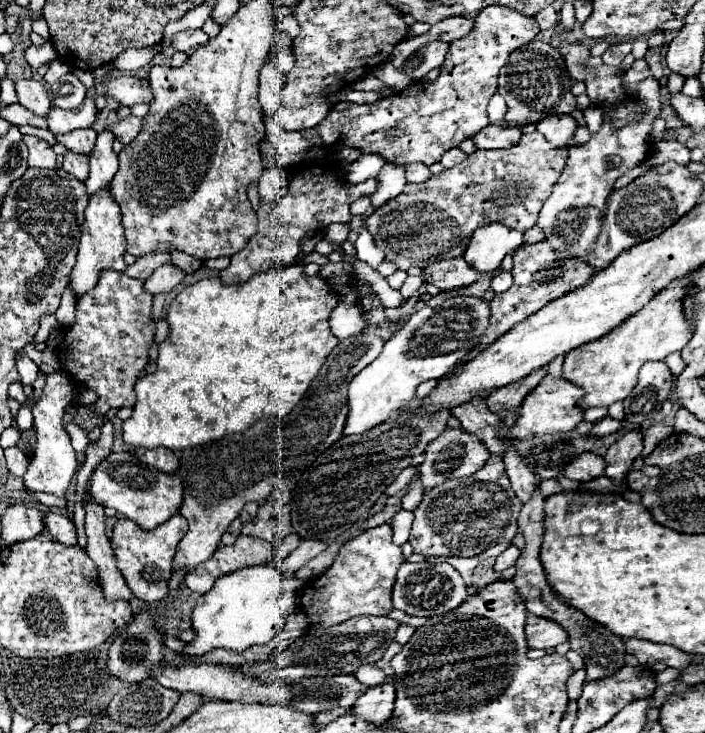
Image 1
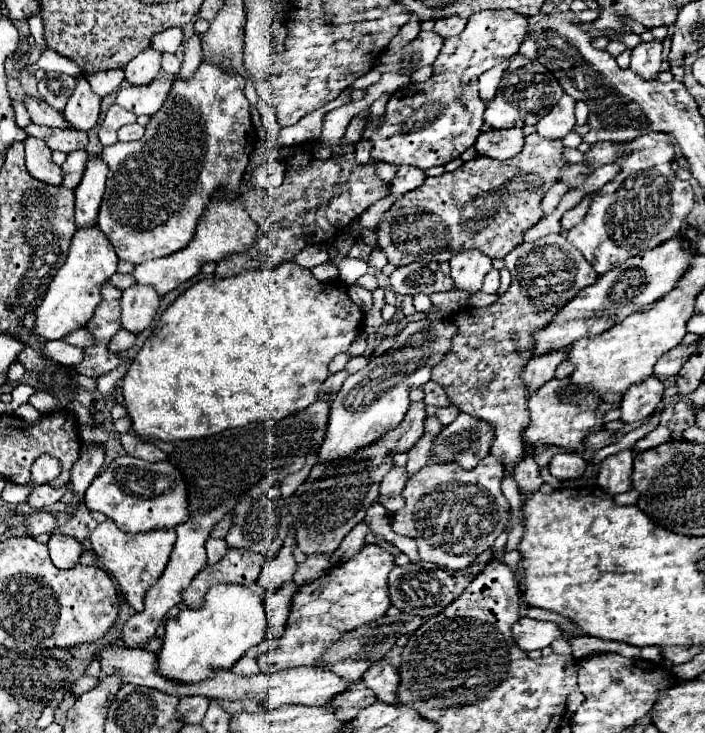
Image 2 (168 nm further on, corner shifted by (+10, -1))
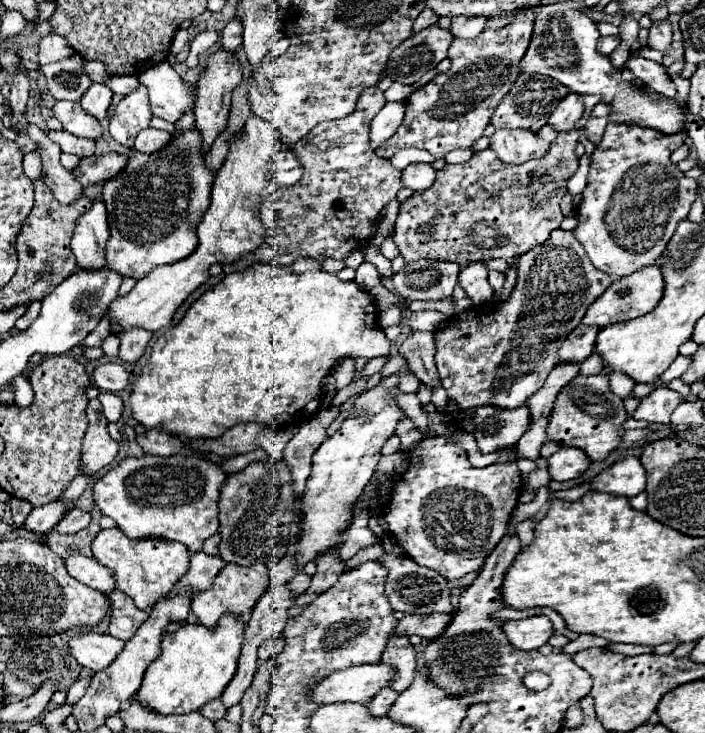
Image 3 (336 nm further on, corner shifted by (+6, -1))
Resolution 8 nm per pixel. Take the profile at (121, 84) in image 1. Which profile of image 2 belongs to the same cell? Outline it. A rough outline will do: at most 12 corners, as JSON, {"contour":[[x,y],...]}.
{"contour":[[172,78],[148,86],[124,86],[116,102],[136,116],[158,112],[172,90]]}

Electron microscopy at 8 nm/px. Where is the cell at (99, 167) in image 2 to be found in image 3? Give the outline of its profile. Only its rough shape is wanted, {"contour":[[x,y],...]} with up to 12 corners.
{"contour":[[98,196],[78,220],[72,252],[78,268],[102,268],[108,240]]}

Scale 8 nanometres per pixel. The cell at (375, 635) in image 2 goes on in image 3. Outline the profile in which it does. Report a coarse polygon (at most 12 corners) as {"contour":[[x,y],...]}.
{"contour":[[450,614],[404,616],[394,636],[436,638]]}

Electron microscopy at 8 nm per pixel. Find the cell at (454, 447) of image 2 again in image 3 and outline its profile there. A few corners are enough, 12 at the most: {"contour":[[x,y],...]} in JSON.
{"contour":[[480,406],[474,438],[482,454],[514,446],[528,408]]}

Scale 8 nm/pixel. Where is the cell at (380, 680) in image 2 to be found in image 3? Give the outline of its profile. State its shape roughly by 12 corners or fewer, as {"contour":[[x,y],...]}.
{"contour":[[392,636],[380,658],[392,664],[390,688],[404,692],[416,676],[408,638]]}

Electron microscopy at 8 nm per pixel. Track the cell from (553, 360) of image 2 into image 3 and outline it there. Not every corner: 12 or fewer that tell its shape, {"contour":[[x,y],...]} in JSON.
{"contour":[[576,328],[560,346],[560,364],[592,354],[598,328]]}

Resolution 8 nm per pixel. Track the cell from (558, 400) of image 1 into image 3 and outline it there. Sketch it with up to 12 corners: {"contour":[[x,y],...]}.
{"contour":[[608,374],[578,376],[546,434],[604,460],[620,446],[624,404]]}

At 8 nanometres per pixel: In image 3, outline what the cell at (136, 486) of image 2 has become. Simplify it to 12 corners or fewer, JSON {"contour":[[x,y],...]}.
{"contour":[[194,454],[126,456],[94,502],[128,538],[190,552],[226,474]]}

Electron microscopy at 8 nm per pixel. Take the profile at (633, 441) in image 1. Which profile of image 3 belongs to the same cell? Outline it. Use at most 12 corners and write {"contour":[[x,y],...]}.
{"contour":[[636,456],[618,460],[590,488],[632,498],[646,488]]}

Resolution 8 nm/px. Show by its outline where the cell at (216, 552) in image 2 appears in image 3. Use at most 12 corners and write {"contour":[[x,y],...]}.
{"contour":[[206,552],[190,556],[190,570],[184,574],[176,592],[192,592],[212,586],[224,568],[220,556]]}

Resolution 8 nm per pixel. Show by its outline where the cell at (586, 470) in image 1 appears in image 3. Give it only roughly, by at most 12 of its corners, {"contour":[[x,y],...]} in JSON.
{"contour":[[560,448],[548,460],[554,480],[580,478],[590,460],[578,448]]}

